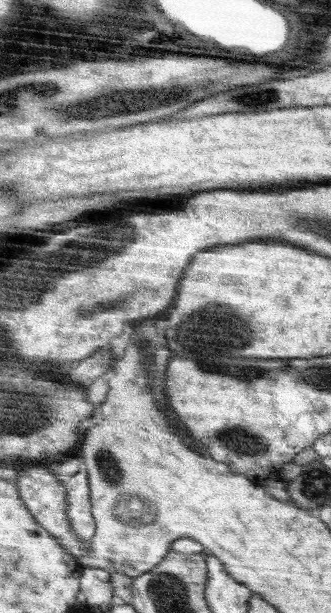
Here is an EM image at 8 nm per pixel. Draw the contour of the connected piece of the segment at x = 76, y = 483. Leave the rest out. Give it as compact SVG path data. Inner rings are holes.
M86 471L75 473L69 481L63 481L67 487L67 521L73 529L73 535L88 543L95 533L95 519L91 515L91 495Z

